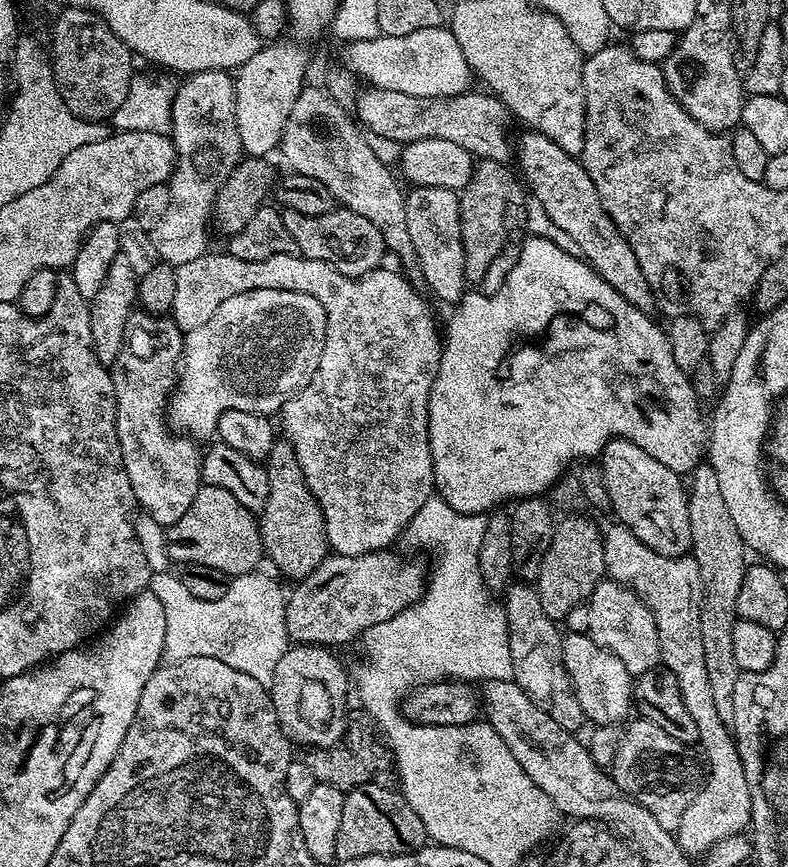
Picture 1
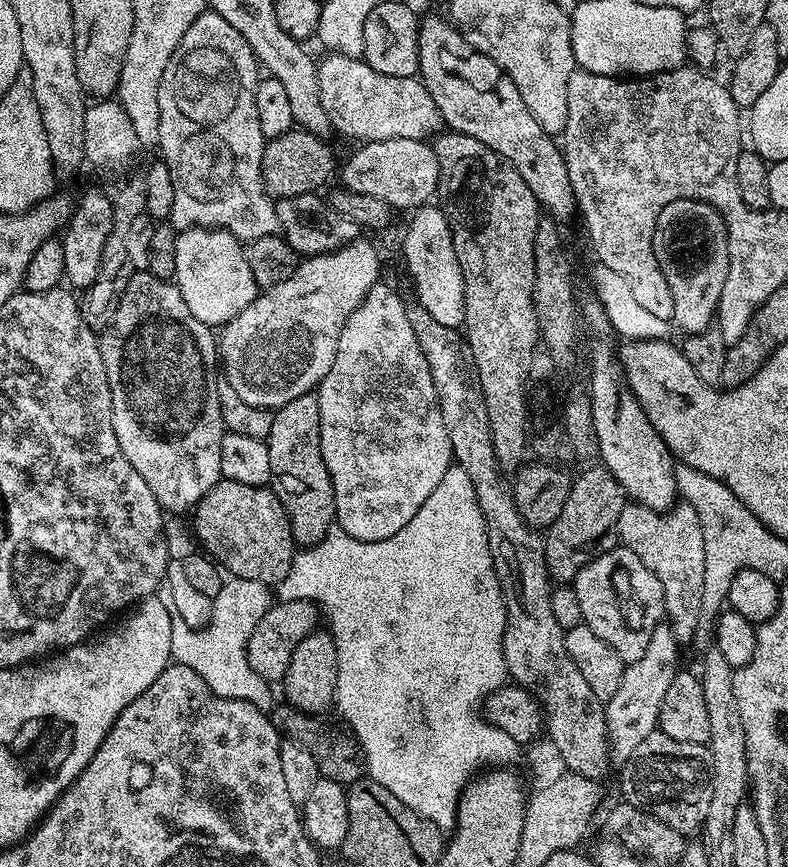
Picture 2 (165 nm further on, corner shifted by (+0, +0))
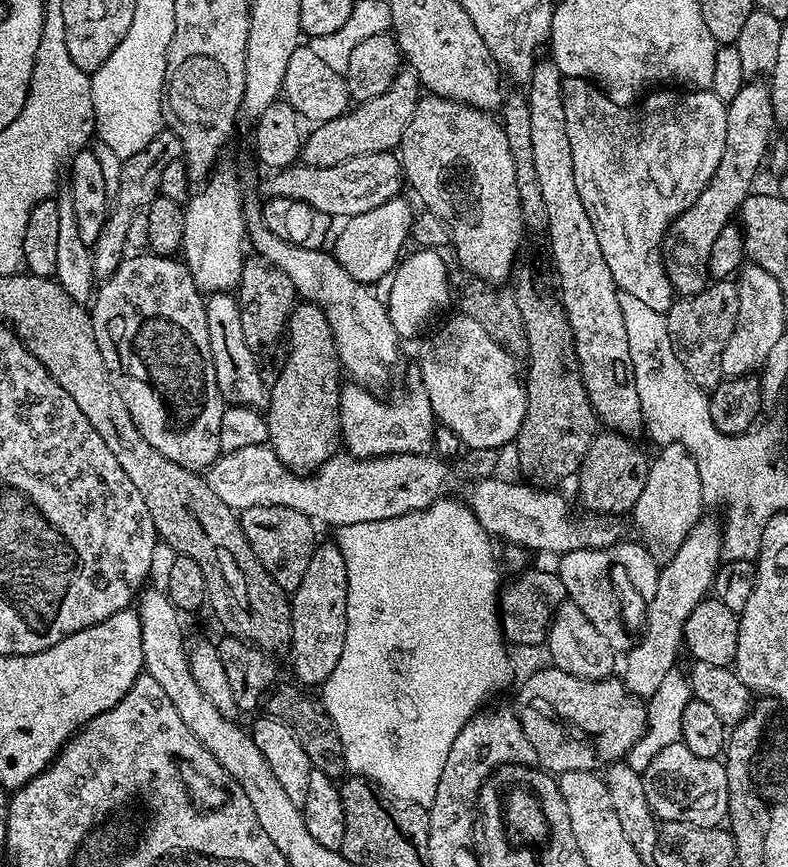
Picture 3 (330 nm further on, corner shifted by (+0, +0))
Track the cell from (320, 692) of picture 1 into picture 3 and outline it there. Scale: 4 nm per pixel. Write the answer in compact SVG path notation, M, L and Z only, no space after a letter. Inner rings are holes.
M335 542L317 543L310 566L306 569L306 578L302 578L302 586L298 586L298 590L290 596L292 672L301 685L320 686L326 678L330 678L330 674L334 674L334 666L338 666L338 658L342 658L342 646L346 646L347 593L346 558L342 550Z

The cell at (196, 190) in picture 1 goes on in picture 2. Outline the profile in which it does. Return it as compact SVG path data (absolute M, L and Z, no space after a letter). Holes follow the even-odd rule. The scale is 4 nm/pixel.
M206 10L194 22L190 30L178 42L166 70L162 70L162 82L158 86L158 149L162 162L174 178L174 210L168 220L173 228L222 228L241 242L275 236L280 223L273 197L264 191L262 182L262 154L266 137L258 123L256 85L262 79L256 55L250 50L246 38L222 18L222 14Z

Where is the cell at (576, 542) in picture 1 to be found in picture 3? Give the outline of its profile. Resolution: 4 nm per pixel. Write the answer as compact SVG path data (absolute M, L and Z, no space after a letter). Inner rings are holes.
M611 430L601 431L593 436L590 450L580 463L578 473L580 500L584 503L582 508L585 513L615 518L631 513L632 507L638 502L638 494L642 494L646 486L650 463L649 453L636 448L636 442L635 439Z

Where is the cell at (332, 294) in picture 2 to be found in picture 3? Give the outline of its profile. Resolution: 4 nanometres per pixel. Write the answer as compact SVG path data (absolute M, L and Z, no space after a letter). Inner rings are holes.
M397 198L382 206L374 206L374 210L366 210L366 214L347 217L343 221L344 229L336 236L336 261L350 278L369 286L375 285L383 276L389 275L401 259L404 243L407 245L410 240L413 215L414 208L404 198Z

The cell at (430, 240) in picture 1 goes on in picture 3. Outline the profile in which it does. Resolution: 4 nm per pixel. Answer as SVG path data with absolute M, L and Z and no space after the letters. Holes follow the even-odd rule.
M434 248L412 251L416 252L409 251L397 263L391 273L392 285L386 293L388 317L394 330L402 338L418 335L427 326L428 319L448 304L448 264L440 257L443 255Z

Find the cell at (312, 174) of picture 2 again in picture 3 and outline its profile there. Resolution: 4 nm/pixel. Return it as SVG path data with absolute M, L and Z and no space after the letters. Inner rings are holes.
M407 66L401 67L392 85L382 94L378 94L378 98L357 103L338 118L330 118L330 122L315 125L311 129L313 132L309 136L307 133L302 140L303 163L315 168L325 168L338 166L362 154L378 154L399 149L402 134L406 134L410 118L414 118L416 103L421 95L422 85L416 71Z

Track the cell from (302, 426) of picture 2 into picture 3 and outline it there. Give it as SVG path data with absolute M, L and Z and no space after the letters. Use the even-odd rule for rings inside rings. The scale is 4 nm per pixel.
M297 303L288 318L288 361L280 377L271 381L268 417L268 444L291 472L311 474L337 455L340 435L340 389L342 365L330 330L330 322L319 306Z

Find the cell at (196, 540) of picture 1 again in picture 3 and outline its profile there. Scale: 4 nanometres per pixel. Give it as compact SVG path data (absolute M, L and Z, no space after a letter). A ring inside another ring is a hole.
M250 506L239 513L239 518L242 530L262 566L266 566L284 592L296 592L298 586L302 586L302 578L306 578L306 569L318 543L318 528L314 521L286 506Z

